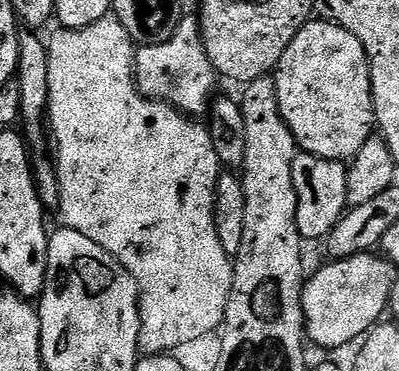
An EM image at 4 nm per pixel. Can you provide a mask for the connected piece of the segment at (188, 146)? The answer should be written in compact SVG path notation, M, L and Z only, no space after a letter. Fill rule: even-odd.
M107 16L96 20L96 24L88 24L88 28L79 30L55 29L55 34L48 38L48 130L52 142L58 145L56 169L58 171L58 205L57 213L62 213L61 225L67 230L75 230L88 240L100 244L118 263L128 271L138 285L138 311L140 312L140 340L138 341L143 355L164 354L172 352L178 345L187 344L205 334L213 334L226 321L226 309L234 283L234 264L231 255L227 254L224 244L220 244L220 236L216 236L216 220L214 219L214 197L220 173L220 163L216 156L216 148L212 148L212 136L201 121L187 116L174 109L166 102L156 102L145 98L138 91L134 80L134 55L136 43L124 28L124 24L116 16Z

